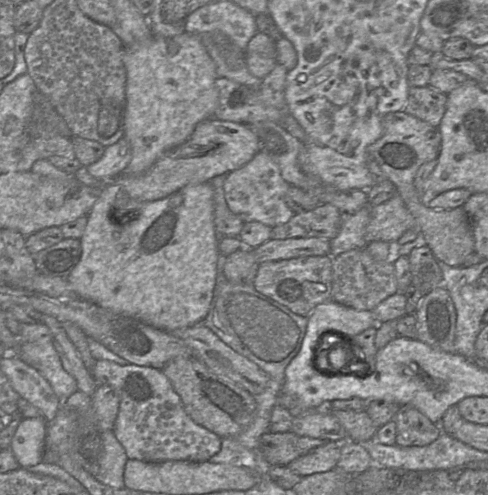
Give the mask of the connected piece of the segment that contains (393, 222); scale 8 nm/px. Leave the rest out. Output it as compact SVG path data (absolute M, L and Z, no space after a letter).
M397 193L391 199L376 206L371 211L364 207L354 214L342 213L339 232L335 238L330 240L329 256L335 258L350 250L364 249L368 244L375 241L397 242L399 245L401 236L410 229L416 230L418 236L414 241L402 245L398 250L398 256L408 256L414 248L426 246L426 243L419 232L416 220L407 209L401 196Z

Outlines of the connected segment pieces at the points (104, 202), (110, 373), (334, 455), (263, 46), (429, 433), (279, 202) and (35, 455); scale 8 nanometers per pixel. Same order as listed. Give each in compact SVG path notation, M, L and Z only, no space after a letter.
M109 181L87 215L88 222L80 238L81 257L67 277L73 294L168 333L202 323L213 299L220 255L214 223L214 190L210 181L185 186L163 199L128 211L119 209L122 205L120 190L116 182Z
M98 360L90 372L97 385L111 386L120 394L119 411L112 432L128 459L205 462L219 452L222 439L194 423L186 414L178 394L162 370Z
M327 441L322 446L316 447L304 456L295 459L286 467L300 477L331 471L337 467L340 448L341 443Z
M257 32L248 42L246 66L256 78L263 79L277 64L276 41L268 35Z
M411 405L400 406L394 421L397 427L396 445L426 446L441 434L441 428Z
M259 152L244 166L226 175L224 194L231 212L244 223L256 221L274 228L295 215L285 201L289 187L290 184L281 176L279 166L267 154Z
M42 417L25 418L18 426L10 449L20 468L32 468L43 461L46 428L48 422Z

